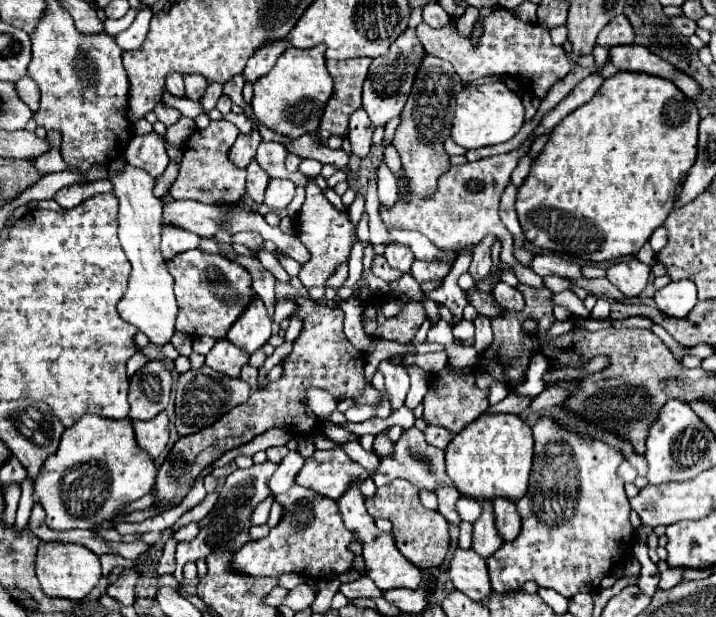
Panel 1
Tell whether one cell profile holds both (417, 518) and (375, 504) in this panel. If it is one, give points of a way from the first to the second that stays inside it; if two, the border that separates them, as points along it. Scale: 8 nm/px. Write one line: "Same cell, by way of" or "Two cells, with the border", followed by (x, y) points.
Same cell, by way of (396, 504)

